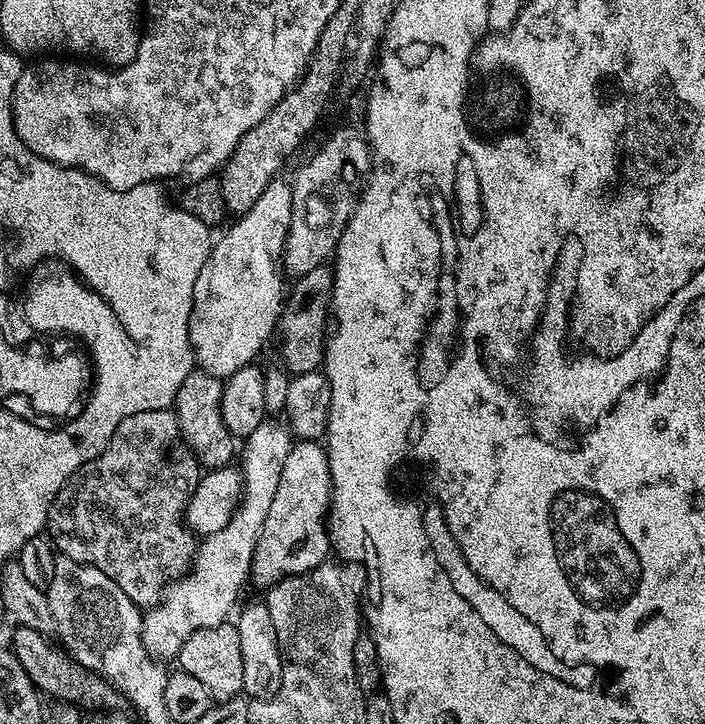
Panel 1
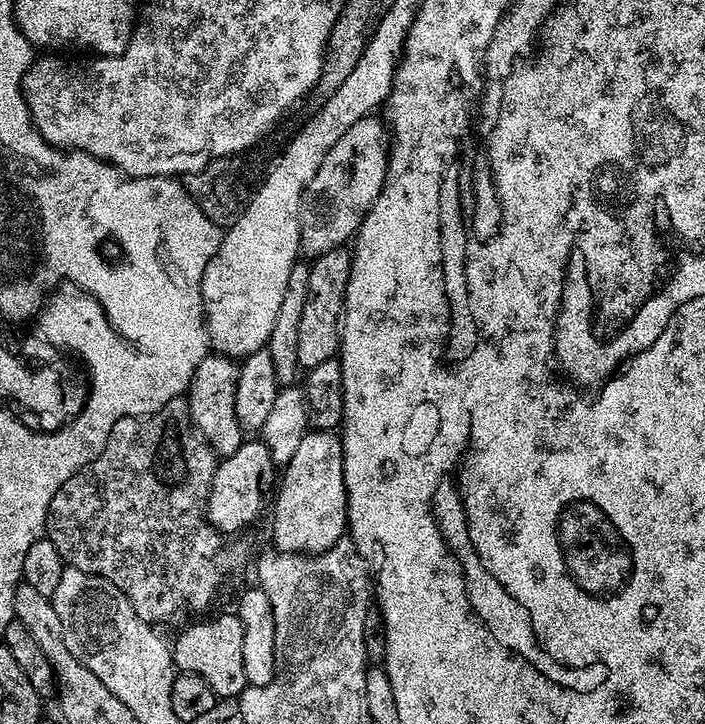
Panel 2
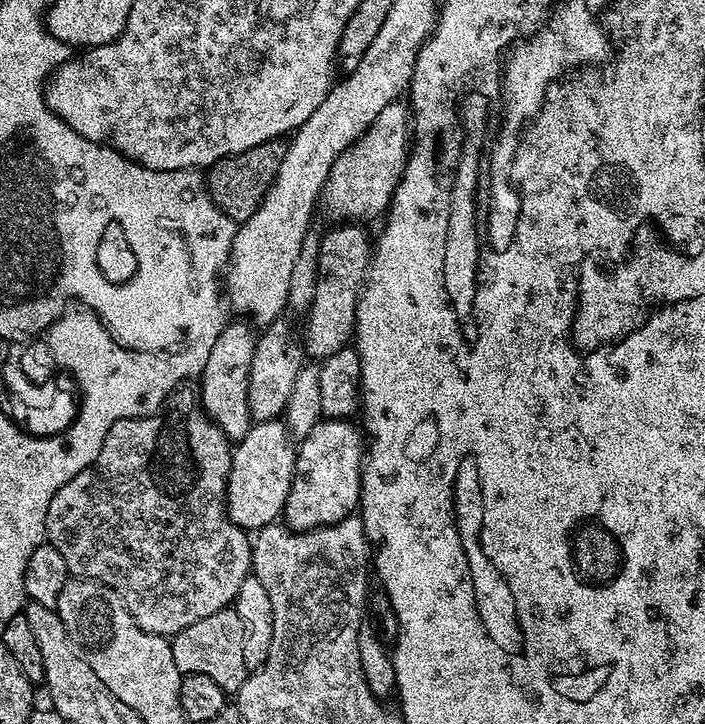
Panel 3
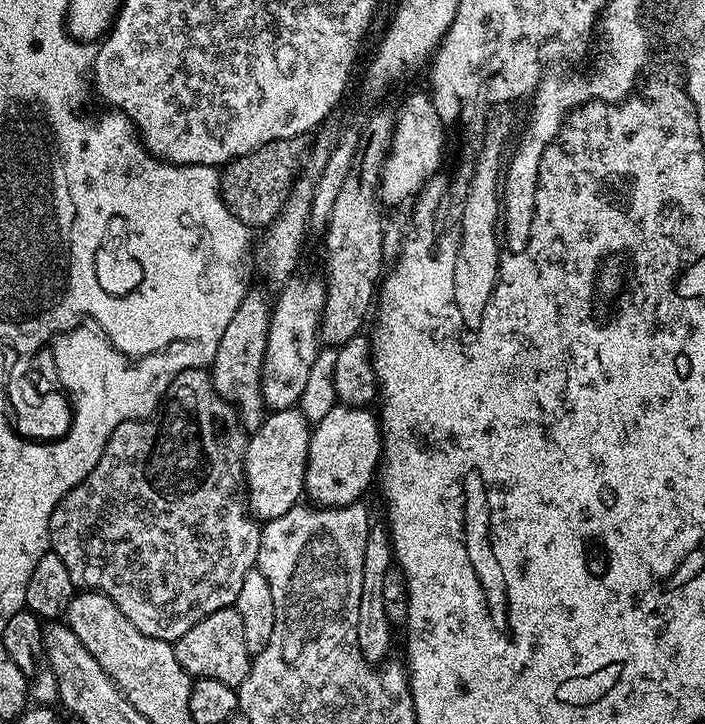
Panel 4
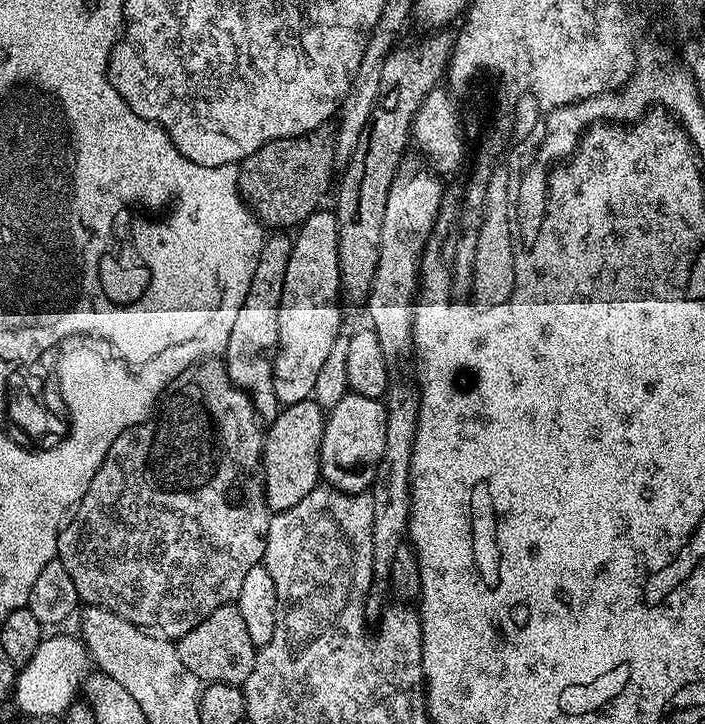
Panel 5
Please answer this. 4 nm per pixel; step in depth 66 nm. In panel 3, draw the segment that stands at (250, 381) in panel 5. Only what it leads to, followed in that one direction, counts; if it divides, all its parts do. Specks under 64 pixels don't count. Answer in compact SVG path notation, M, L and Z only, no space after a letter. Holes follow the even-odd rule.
M236 318L225 323L218 334L218 342L203 357L204 369L200 372L198 395L204 413L220 427L229 442L246 438L254 423L250 414L248 387L250 386L250 362L254 362L257 333L251 323Z

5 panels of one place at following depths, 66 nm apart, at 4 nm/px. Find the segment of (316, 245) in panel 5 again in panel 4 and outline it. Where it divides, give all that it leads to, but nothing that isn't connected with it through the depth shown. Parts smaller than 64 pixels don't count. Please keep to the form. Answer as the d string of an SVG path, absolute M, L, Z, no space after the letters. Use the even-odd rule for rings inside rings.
M293 275L279 289L280 297L275 297L271 305L272 317L268 327L268 337L266 338L266 358L262 362L262 398L264 407L268 412L277 412L287 408L297 407L304 396L304 391L308 388L308 383L312 380L312 367L316 364L316 355L322 349L320 339L320 315L324 309L324 282L319 275L300 276Z

